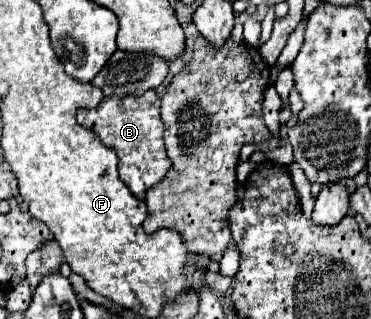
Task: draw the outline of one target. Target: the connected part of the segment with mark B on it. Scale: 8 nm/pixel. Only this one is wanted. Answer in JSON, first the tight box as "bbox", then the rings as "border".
{"bbox":[78,90,172,198],"border":[[[148,90],[142,96],[124,96],[124,98],[110,96],[104,98],[96,108],[80,108],[78,122],[94,130],[100,136],[102,144],[118,154],[120,180],[138,198],[144,196],[142,192],[158,184],[172,168],[172,160],[168,158],[162,140],[164,124],[160,120],[160,100],[154,90]]]}

